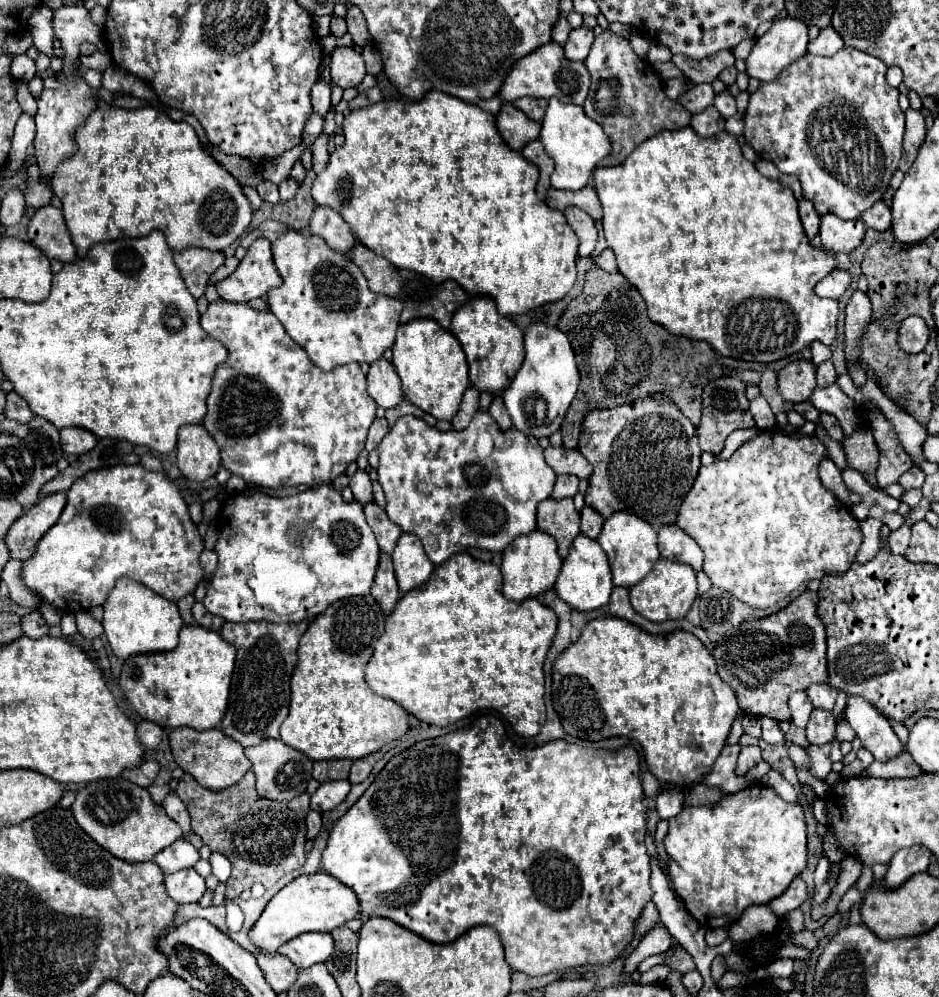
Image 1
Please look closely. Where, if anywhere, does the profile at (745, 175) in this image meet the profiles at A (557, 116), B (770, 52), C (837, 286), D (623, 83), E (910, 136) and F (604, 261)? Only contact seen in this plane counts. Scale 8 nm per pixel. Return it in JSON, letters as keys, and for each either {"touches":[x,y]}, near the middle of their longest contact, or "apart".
{"A":{"touches":[593,172]},"B":"apart","C":{"touches":[819,281]},"D":{"touches":[642,143]},"E":"apart","F":{"touches":[614,256]}}

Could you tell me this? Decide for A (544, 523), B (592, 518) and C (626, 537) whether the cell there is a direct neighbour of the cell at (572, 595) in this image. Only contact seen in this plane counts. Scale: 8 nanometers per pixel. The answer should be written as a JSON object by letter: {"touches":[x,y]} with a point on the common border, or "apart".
{"A":{"touches":[571,545]},"B":{"touches":[587,536]},"C":{"touches":[608,561]}}

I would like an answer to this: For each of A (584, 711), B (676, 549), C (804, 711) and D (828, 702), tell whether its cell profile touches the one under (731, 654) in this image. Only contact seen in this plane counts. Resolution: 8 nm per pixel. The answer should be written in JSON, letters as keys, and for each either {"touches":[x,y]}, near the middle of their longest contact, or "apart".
{"A":{"touches":[725,681]},"B":"apart","C":{"touches":[788,701]},"D":{"touches":[816,683]}}

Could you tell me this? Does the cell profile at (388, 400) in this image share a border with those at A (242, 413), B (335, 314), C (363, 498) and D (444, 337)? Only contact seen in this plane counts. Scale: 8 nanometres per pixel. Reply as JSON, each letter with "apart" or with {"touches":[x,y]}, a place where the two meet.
{"A":{"touches":[366,384]},"B":{"touches":[375,360]},"C":"apart","D":{"touches":[399,378]}}

